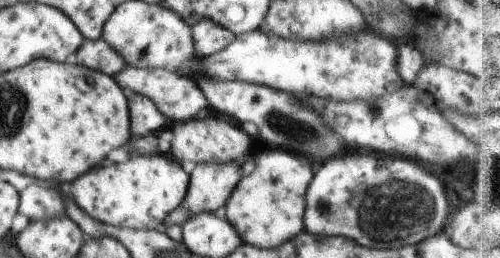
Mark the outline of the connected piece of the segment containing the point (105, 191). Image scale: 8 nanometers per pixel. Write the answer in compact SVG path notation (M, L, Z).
M146 154L141 157L131 157L125 163L115 163L115 165L107 165L107 167L93 167L91 171L80 175L66 186L66 192L87 215L101 223L136 230L157 230L161 229L169 213L177 209L181 205L181 201L185 199L191 181L188 169L188 166L180 163L170 154Z

